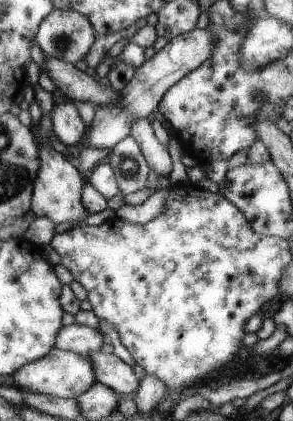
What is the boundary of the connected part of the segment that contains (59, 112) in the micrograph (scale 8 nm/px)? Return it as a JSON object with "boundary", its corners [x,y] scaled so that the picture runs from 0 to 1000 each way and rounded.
{"boundary":[[[229,233],[222,245],[188,247],[177,278],[184,287],[177,309],[208,340],[218,340],[229,349],[280,342],[297,299],[242,238]]]}

